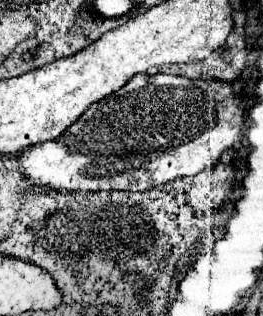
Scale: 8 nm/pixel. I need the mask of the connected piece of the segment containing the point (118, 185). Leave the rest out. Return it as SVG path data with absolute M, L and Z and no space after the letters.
M137 74L121 90L117 90L109 98L91 104L85 110L85 114L73 126L69 126L57 140L51 140L51 142L45 142L45 144L37 144L35 148L29 148L29 150L21 152L19 158L17 158L17 168L23 172L23 176L33 180L35 184L49 186L49 188L59 190L59 192L99 192L99 190L141 190L141 192L145 192L145 190L149 190L153 186L167 184L169 180L185 178L185 176L195 176L195 174L203 172L205 168L215 166L219 162L223 150L233 148L233 144L239 142L237 134L243 128L243 122L245 122L243 94L233 92L233 86L229 82L225 82L225 80L217 80L217 78L211 78L211 80L191 80L191 78L173 76L173 74L155 74L155 76Z

